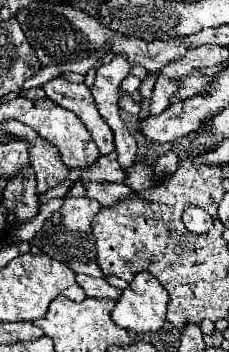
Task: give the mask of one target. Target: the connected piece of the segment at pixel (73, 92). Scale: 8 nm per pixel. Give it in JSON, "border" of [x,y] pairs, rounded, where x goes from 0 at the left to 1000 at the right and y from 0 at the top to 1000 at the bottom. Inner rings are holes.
{"border":[[[258,213],[223,230],[205,230],[188,241],[188,253],[223,287],[266,298],[275,310],[319,315],[362,344],[362,355],[397,378],[397,395],[432,418],[432,435],[502,429],[493,378],[485,378],[476,355],[450,344],[450,332],[432,327],[415,287],[406,287],[406,270],[371,241],[310,236],[275,213]]]}

